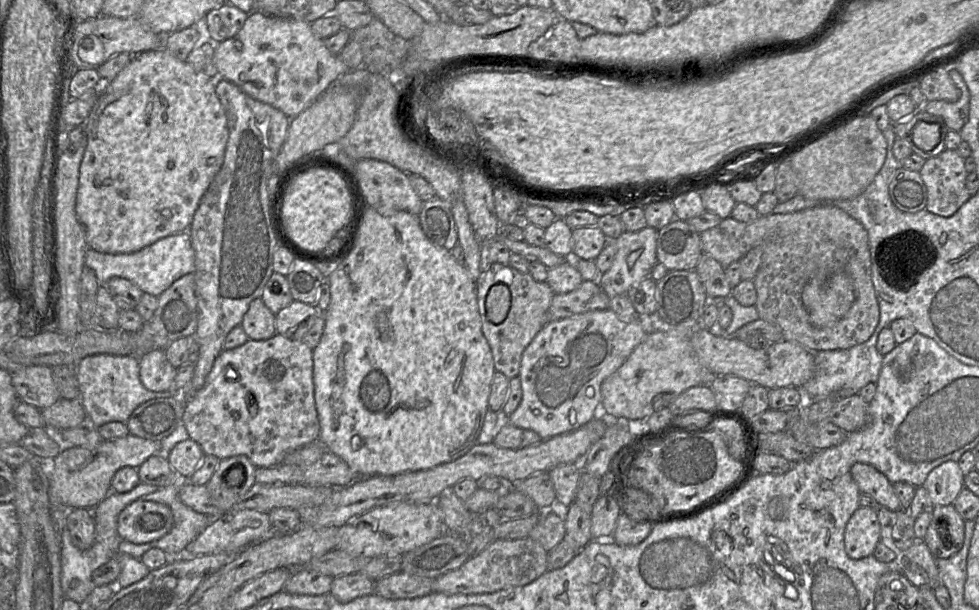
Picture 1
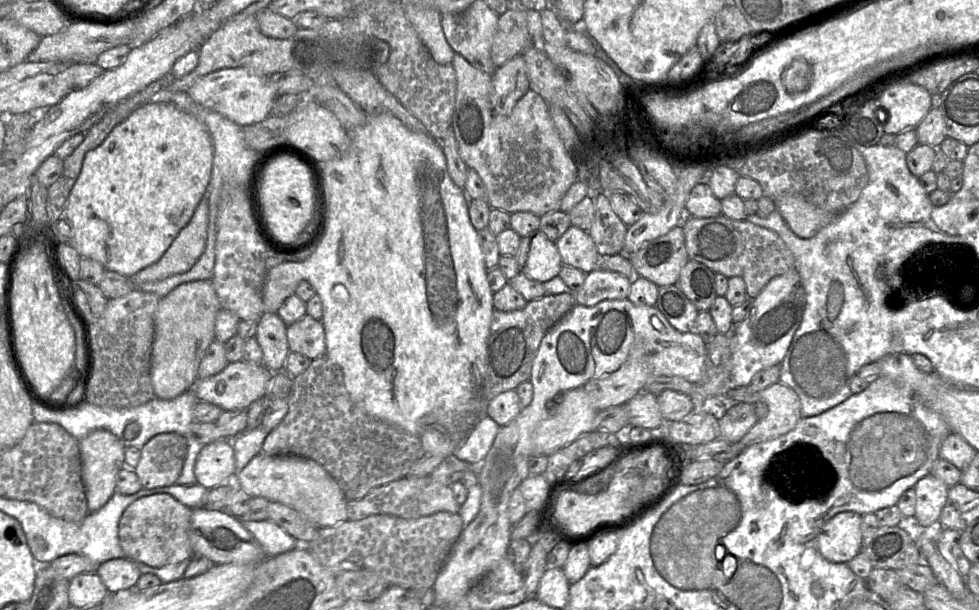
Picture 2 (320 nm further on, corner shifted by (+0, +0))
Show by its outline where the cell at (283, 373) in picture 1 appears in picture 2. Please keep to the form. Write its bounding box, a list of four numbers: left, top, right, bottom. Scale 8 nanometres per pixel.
[193,360,272,411]

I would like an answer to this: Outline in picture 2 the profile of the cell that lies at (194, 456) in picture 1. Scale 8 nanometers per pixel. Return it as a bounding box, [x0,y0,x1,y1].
[194,439,236,490]

